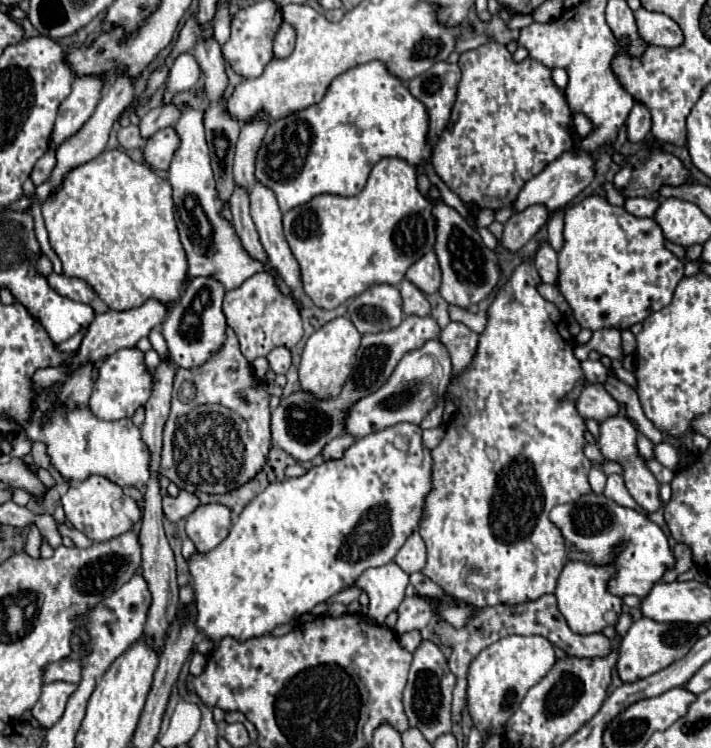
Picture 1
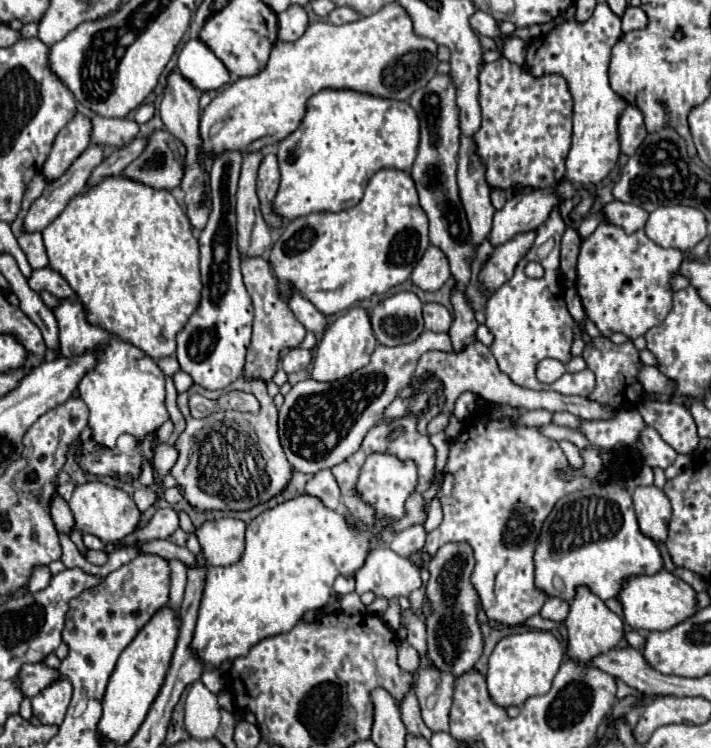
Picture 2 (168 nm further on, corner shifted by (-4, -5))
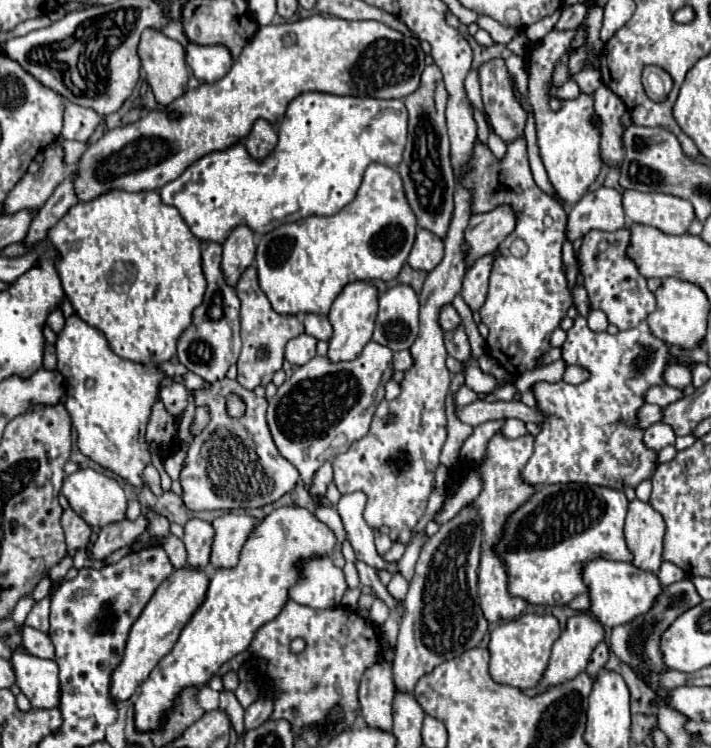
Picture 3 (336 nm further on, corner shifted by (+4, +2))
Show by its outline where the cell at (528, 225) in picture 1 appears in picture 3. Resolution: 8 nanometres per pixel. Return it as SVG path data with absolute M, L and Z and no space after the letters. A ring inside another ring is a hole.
M493 253L485 255L475 261L475 265L465 273L461 295L471 311L479 311L487 297L487 283L489 283L489 269L493 265Z

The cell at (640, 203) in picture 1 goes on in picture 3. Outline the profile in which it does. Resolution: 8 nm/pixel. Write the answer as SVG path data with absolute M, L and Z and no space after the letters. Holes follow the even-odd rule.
M609 187L589 191L583 199L569 209L569 221L565 239L575 241L585 237L591 229L617 231L625 227L625 213L621 205L621 193Z

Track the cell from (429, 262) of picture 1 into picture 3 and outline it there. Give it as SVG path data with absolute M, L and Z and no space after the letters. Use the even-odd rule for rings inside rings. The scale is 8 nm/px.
M419 229L407 263L413 269L421 269L429 273L439 265L441 257L443 257L443 239L439 239L435 233L427 229Z

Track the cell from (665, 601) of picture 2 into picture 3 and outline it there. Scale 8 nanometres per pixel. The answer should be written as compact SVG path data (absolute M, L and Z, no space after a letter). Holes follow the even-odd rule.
M593 559L587 565L583 565L581 577L589 589L589 599L591 599L589 611L603 627L609 627L609 629L629 623L633 617L641 613L647 613L653 607L657 593L661 593L661 583L657 575L641 571L635 565L623 563L623 561Z

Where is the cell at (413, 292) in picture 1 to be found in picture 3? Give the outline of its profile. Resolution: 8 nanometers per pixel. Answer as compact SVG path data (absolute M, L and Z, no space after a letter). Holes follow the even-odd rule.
M447 305L445 309L441 309L441 327L443 327L445 331L457 329L461 323L463 323L463 321L461 321L459 313L457 313L451 305Z

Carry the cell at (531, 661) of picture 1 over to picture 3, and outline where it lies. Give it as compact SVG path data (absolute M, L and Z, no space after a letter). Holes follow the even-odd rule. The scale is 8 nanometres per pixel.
M527 613L527 615L513 619L513 621L501 623L491 633L491 641L489 641L489 651L491 651L489 673L491 673L491 679L501 683L501 685L517 687L521 691L531 689L543 677L543 671L549 663L551 647L559 639L559 635L561 635L561 627L553 615Z

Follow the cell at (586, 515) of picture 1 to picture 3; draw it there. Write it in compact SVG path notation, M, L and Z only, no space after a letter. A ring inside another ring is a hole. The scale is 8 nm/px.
M579 483L539 485L529 501L505 519L503 533L493 545L495 555L505 565L511 597L521 597L533 605L563 607L588 592L580 575L581 565L599 557L631 561L633 555L623 535L627 505L629 501L623 491L609 487ZM557 597L561 603L557 603Z

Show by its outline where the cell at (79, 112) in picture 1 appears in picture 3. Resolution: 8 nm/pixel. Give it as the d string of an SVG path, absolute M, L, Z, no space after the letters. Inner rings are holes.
M51 143L45 149L45 161L41 163L41 169L35 175L25 173L25 177L9 191L3 203L3 215L13 215L23 209L39 211L45 205L57 185L65 179L61 149L63 147L57 143Z

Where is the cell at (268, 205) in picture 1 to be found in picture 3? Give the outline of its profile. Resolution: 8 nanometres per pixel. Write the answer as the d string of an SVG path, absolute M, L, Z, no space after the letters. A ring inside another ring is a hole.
M257 119L251 133L245 137L245 147L249 149L249 153L253 153L253 157L261 159L261 157L267 157L275 145L277 145L275 123Z

